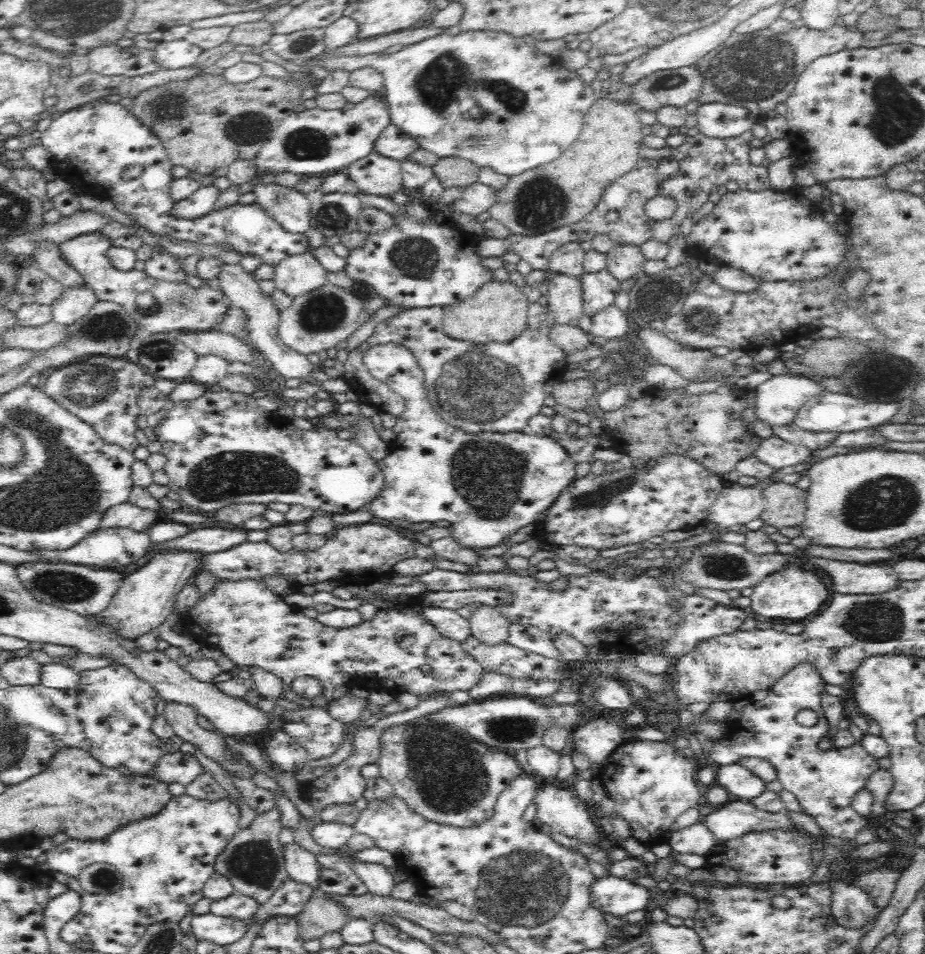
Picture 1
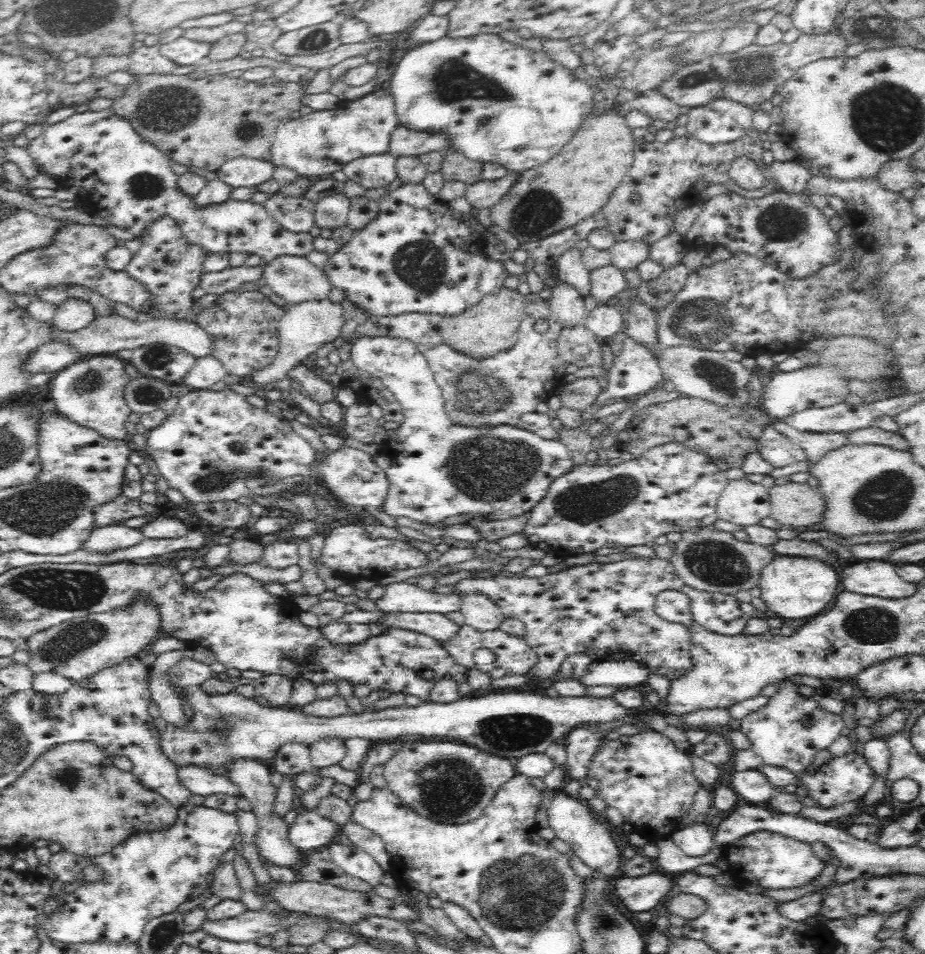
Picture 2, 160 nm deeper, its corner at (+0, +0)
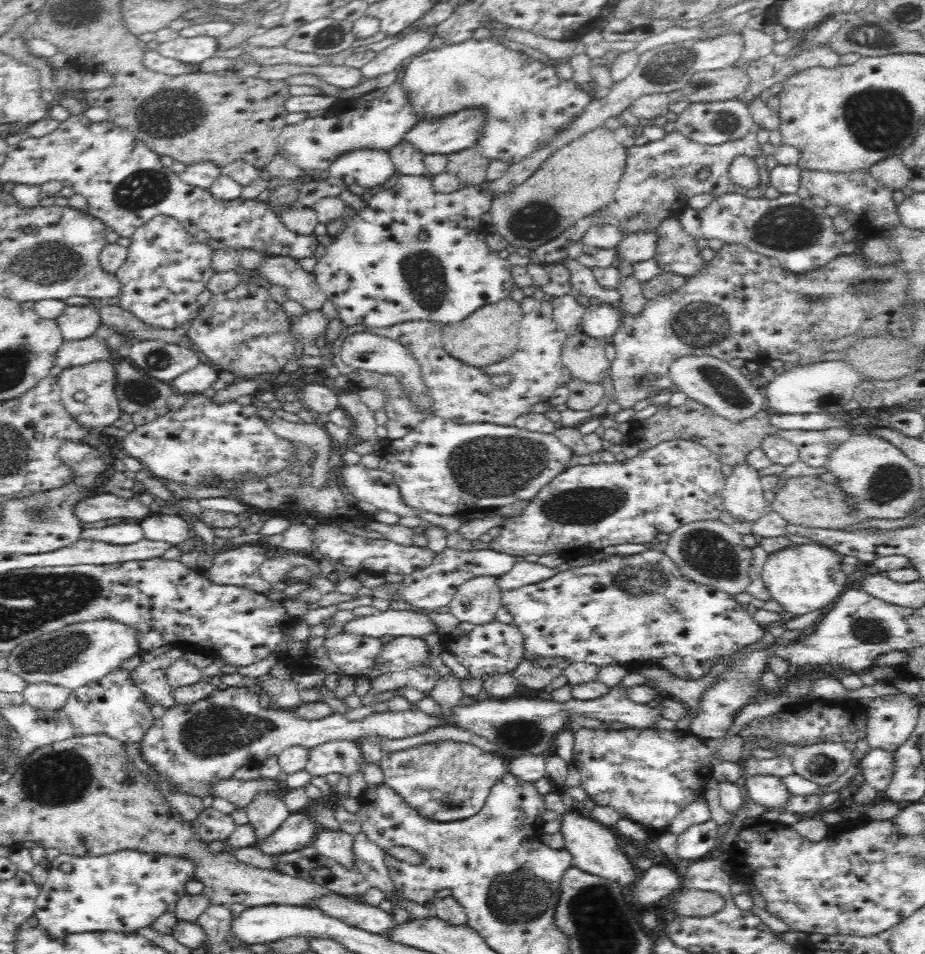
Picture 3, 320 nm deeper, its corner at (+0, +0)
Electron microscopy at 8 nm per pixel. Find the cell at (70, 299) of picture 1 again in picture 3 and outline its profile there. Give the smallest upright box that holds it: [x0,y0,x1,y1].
[57,306,102,341]

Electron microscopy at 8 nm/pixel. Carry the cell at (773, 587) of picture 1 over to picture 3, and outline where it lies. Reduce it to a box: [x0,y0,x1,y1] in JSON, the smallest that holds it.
[761,543,851,617]

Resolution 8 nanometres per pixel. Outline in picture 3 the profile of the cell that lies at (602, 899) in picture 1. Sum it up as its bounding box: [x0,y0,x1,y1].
[632,866,681,905]

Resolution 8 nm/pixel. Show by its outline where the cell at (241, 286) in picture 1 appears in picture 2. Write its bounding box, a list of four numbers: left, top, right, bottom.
[289,363,337,403]

